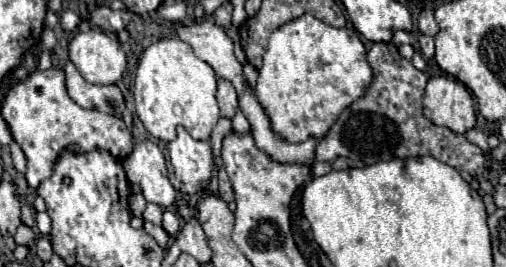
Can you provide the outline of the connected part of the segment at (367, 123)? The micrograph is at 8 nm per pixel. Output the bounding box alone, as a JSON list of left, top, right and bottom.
[316,43,486,177]

